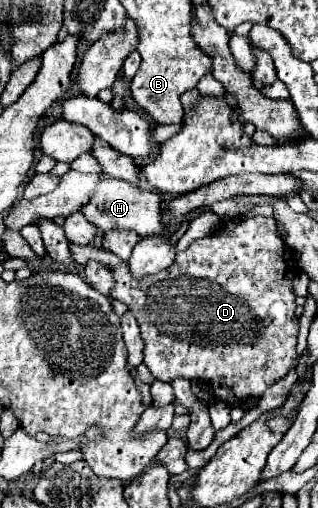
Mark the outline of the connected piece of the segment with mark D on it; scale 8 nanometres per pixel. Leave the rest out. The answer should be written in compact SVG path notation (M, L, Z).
M273 217L223 221L213 235L191 243L187 251L177 255L171 267L157 275L149 275L149 279L133 279L127 263L105 249L71 245L71 253L77 265L85 265L89 259L95 259L113 267L113 299L123 301L129 307L129 313L137 319L145 341L143 363L159 381L169 383L177 377L189 381L203 379L217 401L235 407L237 403L241 405L251 397L263 395L297 363L299 319L295 317L297 295L293 291L293 279L299 275L299 267L285 241L277 235Z

